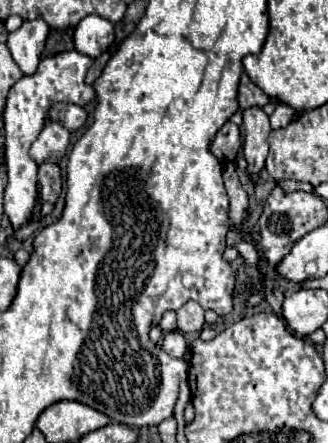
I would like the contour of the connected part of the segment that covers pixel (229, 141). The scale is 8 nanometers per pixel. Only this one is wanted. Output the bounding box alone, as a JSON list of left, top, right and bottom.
[211,124,241,162]

